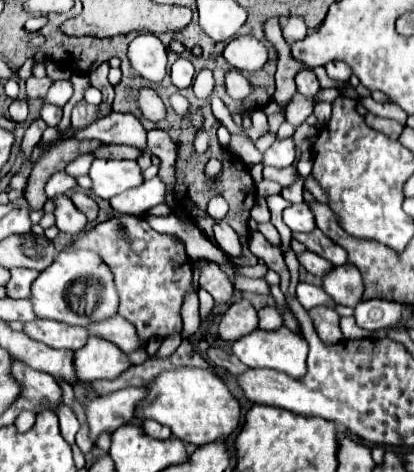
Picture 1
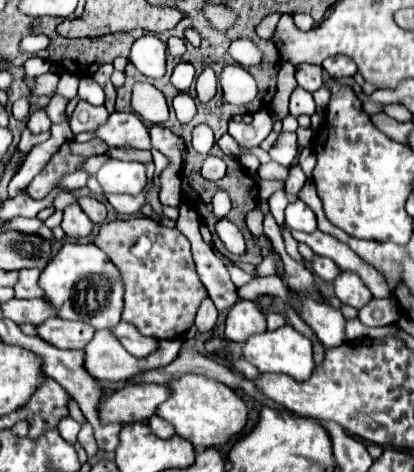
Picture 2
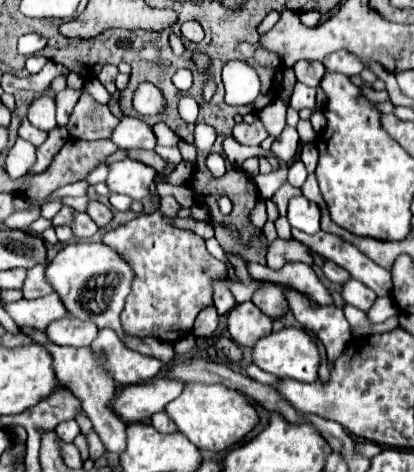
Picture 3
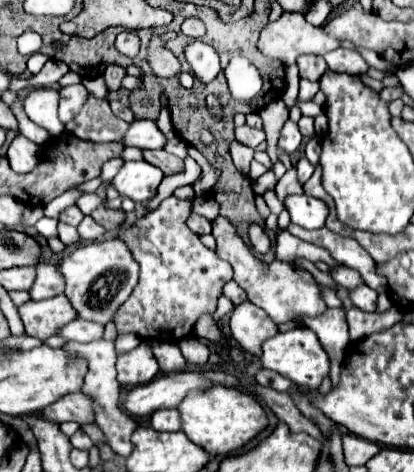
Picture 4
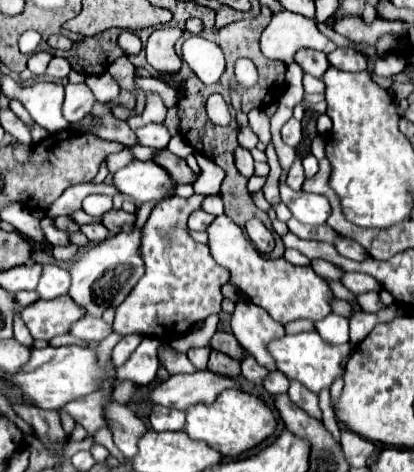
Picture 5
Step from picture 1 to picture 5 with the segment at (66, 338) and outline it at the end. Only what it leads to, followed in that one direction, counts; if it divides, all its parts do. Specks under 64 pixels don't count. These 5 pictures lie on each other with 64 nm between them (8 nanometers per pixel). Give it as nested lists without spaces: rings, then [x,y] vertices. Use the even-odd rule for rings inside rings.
[[[84,316],[70,328],[72,336],[80,340],[96,340],[96,342],[104,340],[110,332],[112,332],[112,326],[108,326],[102,318],[92,318],[92,316]]]

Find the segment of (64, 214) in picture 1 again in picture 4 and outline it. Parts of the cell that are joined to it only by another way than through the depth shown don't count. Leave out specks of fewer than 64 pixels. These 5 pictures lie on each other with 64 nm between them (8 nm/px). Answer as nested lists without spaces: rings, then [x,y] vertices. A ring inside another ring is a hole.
[[[84,216],[84,220],[78,224],[78,234],[84,242],[92,242],[94,238],[106,234],[106,230],[100,224],[96,224],[90,216]]]

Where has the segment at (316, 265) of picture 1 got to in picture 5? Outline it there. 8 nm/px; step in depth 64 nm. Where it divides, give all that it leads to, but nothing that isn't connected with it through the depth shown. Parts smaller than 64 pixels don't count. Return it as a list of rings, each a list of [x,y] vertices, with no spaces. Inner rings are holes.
[[[344,272],[340,280],[352,294],[362,294],[368,290],[374,290],[374,292],[382,290],[380,282],[368,274],[364,274],[364,272]]]

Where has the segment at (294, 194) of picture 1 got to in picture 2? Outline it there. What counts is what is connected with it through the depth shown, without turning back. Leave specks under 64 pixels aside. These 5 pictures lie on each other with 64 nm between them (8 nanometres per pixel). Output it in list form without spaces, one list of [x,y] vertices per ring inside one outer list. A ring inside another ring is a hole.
[[[294,164],[294,166],[290,168],[288,182],[284,184],[284,192],[286,192],[286,194],[298,194],[298,192],[302,190],[304,182],[306,182],[306,176],[304,176],[304,172],[300,170],[300,166],[298,166],[298,164]]]

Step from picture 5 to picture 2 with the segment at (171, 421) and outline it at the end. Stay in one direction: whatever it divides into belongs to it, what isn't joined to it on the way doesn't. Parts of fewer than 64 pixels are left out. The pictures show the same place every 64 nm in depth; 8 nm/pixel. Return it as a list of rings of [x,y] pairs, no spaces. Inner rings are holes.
[[[150,416],[150,418],[148,418],[148,426],[150,426],[150,430],[152,430],[158,438],[172,438],[172,436],[174,436],[172,424],[168,424],[166,420],[162,420],[162,418],[158,418],[158,416]]]

